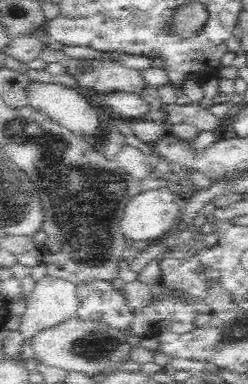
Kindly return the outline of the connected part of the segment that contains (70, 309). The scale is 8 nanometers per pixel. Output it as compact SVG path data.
M44 276L40 280L35 281L33 291L30 297L26 300L25 313L21 315L21 325L18 332L23 337L23 343L19 349L20 362L23 362L30 367L38 364L33 349L32 340L41 332L50 328L55 328L55 325L60 325L63 321L67 321L69 317L76 315L78 309L79 298L77 298L77 287L73 282L63 278Z

